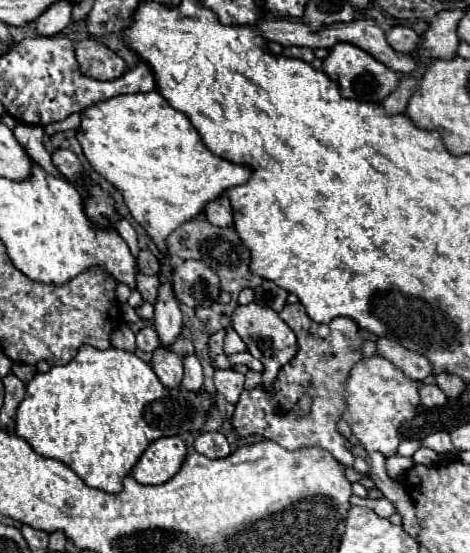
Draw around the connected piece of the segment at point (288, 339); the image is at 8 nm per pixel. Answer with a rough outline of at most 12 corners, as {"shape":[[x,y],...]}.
{"shape":[[238,305],[232,327],[264,365],[264,385],[296,355],[276,311]]}

